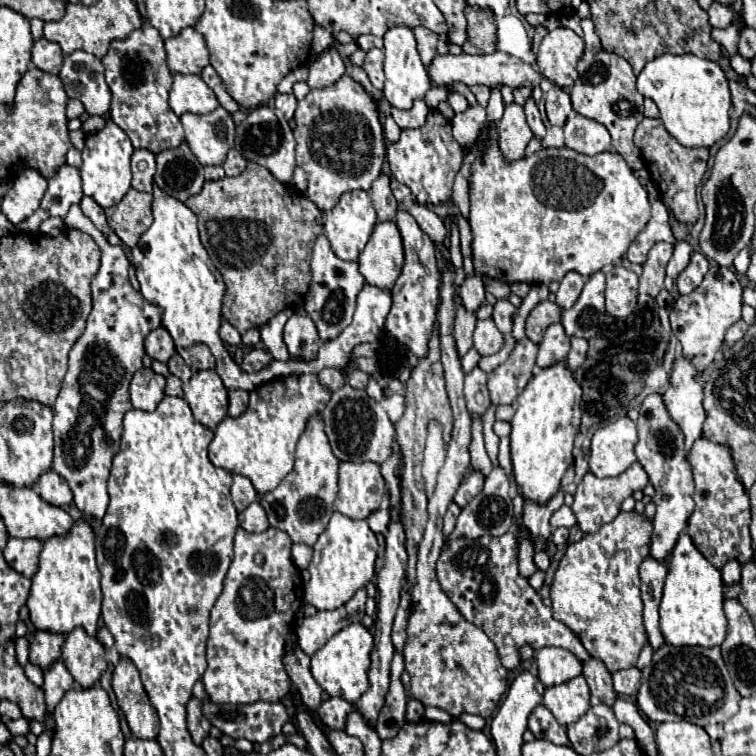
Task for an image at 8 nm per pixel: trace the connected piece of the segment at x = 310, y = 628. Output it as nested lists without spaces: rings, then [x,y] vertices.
[[[362,587],[346,605],[334,611],[320,611],[310,617],[304,617],[298,625],[298,647],[312,657],[314,651],[318,651],[340,629],[350,623],[362,621],[366,599],[366,589]]]

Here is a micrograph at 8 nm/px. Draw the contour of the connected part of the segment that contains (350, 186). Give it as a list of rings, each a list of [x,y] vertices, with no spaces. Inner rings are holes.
[[[350,75],[324,89],[310,89],[294,113],[296,165],[308,175],[308,197],[320,211],[330,211],[340,195],[354,189],[370,191],[384,163],[384,131],[370,95]]]

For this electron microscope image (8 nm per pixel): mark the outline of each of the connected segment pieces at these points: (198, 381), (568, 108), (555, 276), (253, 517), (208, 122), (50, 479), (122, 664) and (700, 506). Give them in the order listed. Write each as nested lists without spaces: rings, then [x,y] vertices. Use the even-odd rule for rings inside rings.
[[[216,371],[194,373],[184,391],[184,401],[208,429],[214,429],[228,413],[228,391]]]
[[[550,89],[544,93],[544,103],[546,103],[546,117],[550,125],[564,127],[568,115],[572,113],[572,103],[568,93],[564,93],[562,89]]]
[[[494,87],[492,89],[492,95],[490,95],[490,101],[486,105],[486,127],[482,131],[482,137],[480,137],[480,143],[484,145],[484,151],[476,155],[476,161],[470,165],[470,189],[468,189],[468,195],[470,195],[470,229],[472,229],[472,263],[474,263],[474,275],[472,277],[466,277],[466,281],[462,283],[458,295],[462,299],[462,303],[466,305],[468,311],[476,311],[482,303],[484,303],[484,293],[486,293],[486,287],[484,287],[484,279],[496,279],[496,281],[502,281],[502,283],[552,283],[552,281],[560,281],[566,273],[570,271],[578,271],[580,275],[584,277],[590,277],[592,273],[600,271],[604,265],[614,265],[614,263],[620,263],[622,255],[628,251],[630,243],[636,239],[636,235],[646,227],[648,219],[650,219],[650,201],[648,201],[648,193],[644,189],[644,185],[634,177],[632,169],[626,165],[626,161],[618,155],[618,153],[612,153],[612,151],[604,151],[604,153],[598,153],[598,155],[582,155],[582,153],[576,153],[568,147],[560,147],[560,149],[548,149],[548,147],[542,147],[540,151],[532,153],[530,157],[522,157],[518,161],[508,161],[504,159],[500,147],[498,147],[498,119],[502,117],[502,111],[504,111],[504,101],[500,97],[500,89]]]
[[[258,501],[252,503],[252,505],[248,505],[248,507],[238,515],[238,519],[240,519],[240,527],[246,529],[246,531],[266,531],[266,529],[270,527],[268,517],[266,517],[266,513],[264,513],[264,509],[260,507]]]
[[[224,107],[208,115],[184,113],[180,121],[186,131],[186,143],[202,165],[222,165],[230,147],[234,147],[234,121]]]
[[[46,471],[38,479],[38,493],[44,501],[56,507],[66,507],[72,501],[72,491],[64,477],[60,477],[56,471]]]
[[[128,659],[118,661],[112,677],[112,687],[118,705],[126,715],[132,735],[138,739],[156,739],[158,715],[148,701],[148,695],[140,681],[140,673],[132,661]]]
[[[700,437],[690,449],[690,465],[694,469],[694,503],[696,509],[688,519],[688,535],[700,553],[716,567],[722,569],[730,559],[746,565],[752,557],[750,537],[750,501],[744,485],[738,481],[730,447]]]

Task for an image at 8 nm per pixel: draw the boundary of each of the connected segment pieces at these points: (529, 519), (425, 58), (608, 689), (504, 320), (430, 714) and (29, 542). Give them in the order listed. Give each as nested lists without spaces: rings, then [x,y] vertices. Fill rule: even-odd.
[[[560,489],[552,499],[548,499],[548,503],[532,503],[530,499],[524,501],[524,527],[528,531],[532,531],[538,539],[534,541],[536,547],[540,549],[546,549],[548,545],[548,539],[550,539],[550,533],[552,533],[552,527],[550,527],[550,517],[552,513],[562,507],[564,503],[564,491]]]
[[[416,27],[414,29],[414,37],[416,37],[420,59],[428,67],[432,63],[432,59],[436,57],[436,41],[438,41],[438,35],[432,33],[432,31],[428,31],[428,29],[424,29],[424,27]]]
[[[590,657],[584,663],[584,671],[582,671],[586,683],[590,685],[590,693],[594,697],[598,697],[602,703],[612,705],[616,699],[614,687],[612,687],[612,675],[608,673],[608,669],[604,667],[604,663],[596,657]]]
[[[502,299],[502,301],[498,301],[498,303],[494,305],[494,315],[492,315],[492,319],[494,319],[496,327],[498,327],[504,335],[508,335],[508,333],[512,331],[512,319],[514,319],[514,315],[516,315],[516,307],[514,307],[510,301]]]
[[[426,707],[424,717],[426,717],[426,719],[432,719],[432,721],[438,721],[438,723],[450,723],[450,721],[452,721],[452,717],[450,717],[446,711],[436,709],[436,707]]]
[[[10,539],[4,549],[4,557],[12,569],[26,577],[32,577],[38,569],[40,551],[42,551],[40,539]]]

